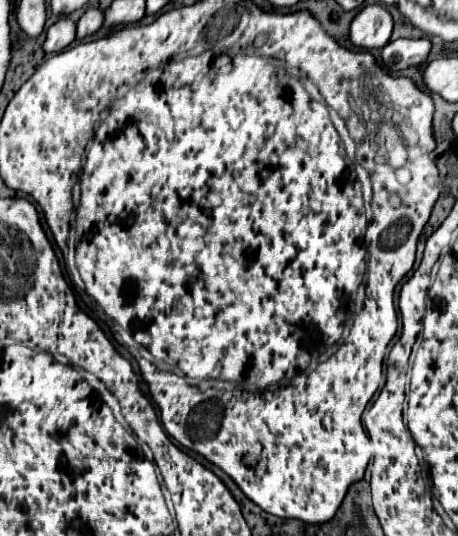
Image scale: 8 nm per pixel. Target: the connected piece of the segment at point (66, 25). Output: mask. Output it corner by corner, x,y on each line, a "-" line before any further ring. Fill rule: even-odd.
61,17
55,25
47,29
47,37
43,43
45,53
59,53
65,47
69,47
75,39
75,23
67,17

